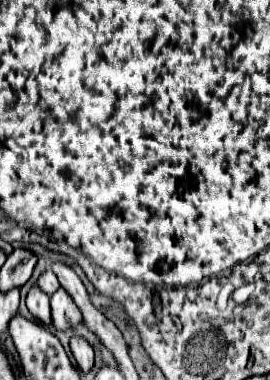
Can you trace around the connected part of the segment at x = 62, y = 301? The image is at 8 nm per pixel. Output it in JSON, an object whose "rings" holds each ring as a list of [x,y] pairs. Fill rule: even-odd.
{"rings":[[[63,288],[51,296],[51,312],[53,312],[53,326],[57,330],[73,328],[83,320],[79,308],[71,302],[71,296]]]}

